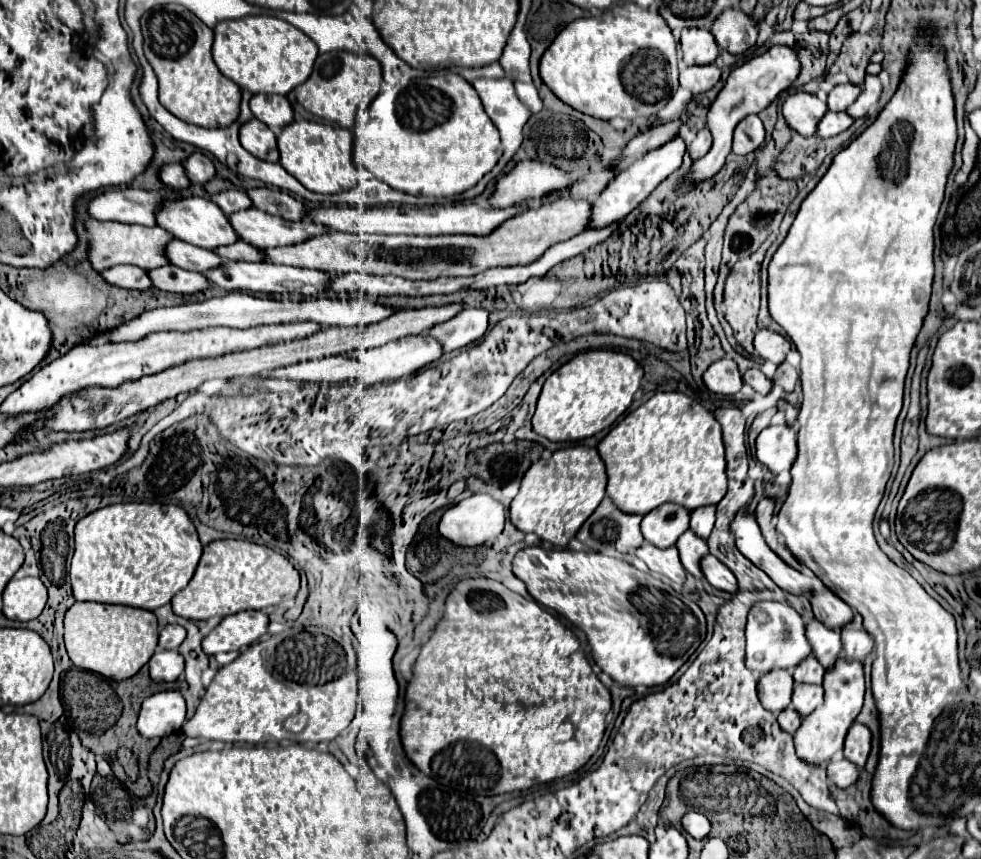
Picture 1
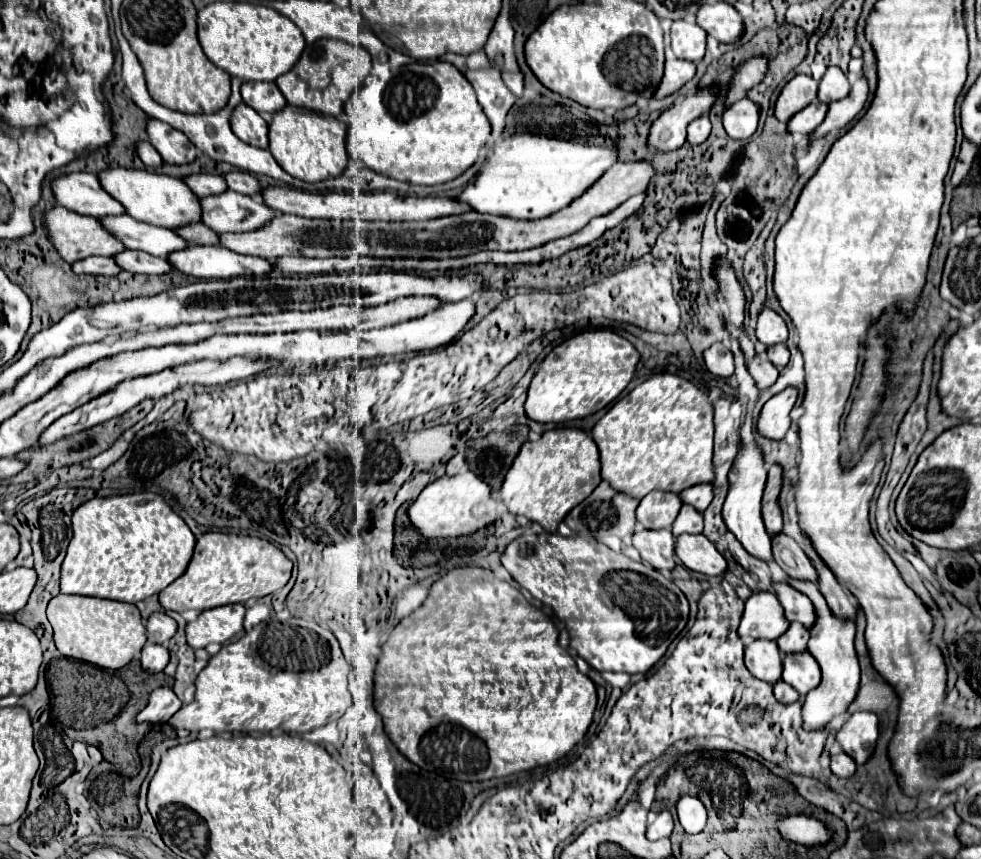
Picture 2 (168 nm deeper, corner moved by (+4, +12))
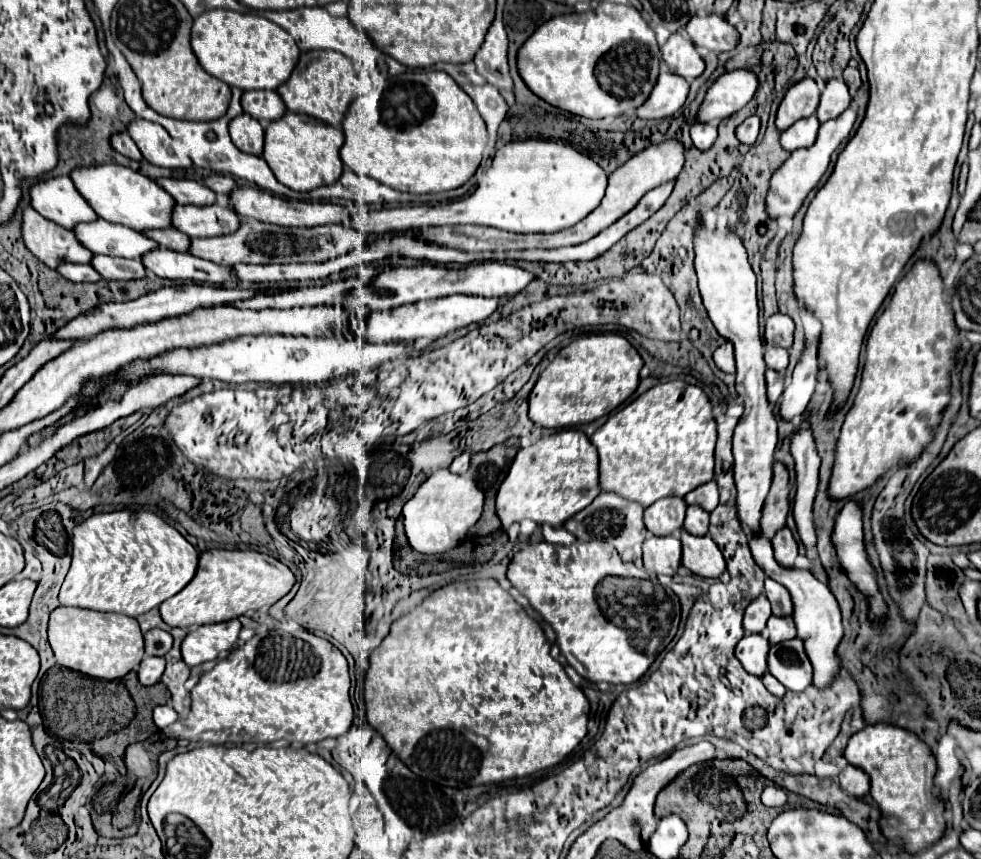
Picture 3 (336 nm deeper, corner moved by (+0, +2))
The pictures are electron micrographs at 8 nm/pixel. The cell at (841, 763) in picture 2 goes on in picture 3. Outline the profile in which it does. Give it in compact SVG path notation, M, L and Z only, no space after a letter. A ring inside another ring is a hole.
M847 765L839 773L839 783L853 797L861 797L861 795L865 795L869 791L869 775L865 771L861 771L859 767L855 767L855 765Z

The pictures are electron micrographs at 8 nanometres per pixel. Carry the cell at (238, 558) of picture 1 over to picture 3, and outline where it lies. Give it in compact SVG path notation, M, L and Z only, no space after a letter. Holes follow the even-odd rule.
M207 549L199 557L199 567L191 583L187 583L173 599L161 603L159 611L171 627L193 627L207 623L231 621L245 615L249 609L257 611L263 605L277 603L295 585L295 575L279 559L239 549Z

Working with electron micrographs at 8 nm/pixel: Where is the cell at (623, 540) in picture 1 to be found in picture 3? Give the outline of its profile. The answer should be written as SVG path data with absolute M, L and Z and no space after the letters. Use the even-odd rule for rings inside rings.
M601 493L597 495L597 499L585 507L583 511L579 511L577 515L573 515L565 525L563 525L569 533L573 533L579 541L595 541L595 539L603 539L607 543L611 543L619 553L623 553L623 549L639 545L645 541L645 523L643 523L643 507L639 503L627 501L623 497L619 497L617 493Z

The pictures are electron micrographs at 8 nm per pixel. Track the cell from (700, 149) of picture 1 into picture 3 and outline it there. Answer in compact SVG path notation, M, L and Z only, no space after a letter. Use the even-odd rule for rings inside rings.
M695 123L691 127L691 139L693 139L693 145L701 151L707 151L715 139L717 139L717 127L715 123Z

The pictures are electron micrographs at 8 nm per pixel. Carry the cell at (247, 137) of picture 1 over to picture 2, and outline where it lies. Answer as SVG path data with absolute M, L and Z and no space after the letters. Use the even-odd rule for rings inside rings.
M239 103L235 107L231 115L231 129L243 143L267 149L267 123L255 109L249 109L249 105Z

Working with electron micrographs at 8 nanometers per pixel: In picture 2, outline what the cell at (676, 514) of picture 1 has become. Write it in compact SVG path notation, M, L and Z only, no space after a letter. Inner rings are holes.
M653 491L637 507L637 521L645 529L669 529L681 509L681 499L671 491Z

